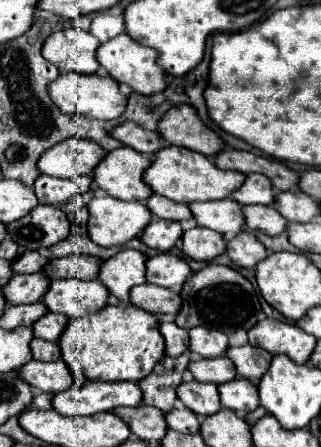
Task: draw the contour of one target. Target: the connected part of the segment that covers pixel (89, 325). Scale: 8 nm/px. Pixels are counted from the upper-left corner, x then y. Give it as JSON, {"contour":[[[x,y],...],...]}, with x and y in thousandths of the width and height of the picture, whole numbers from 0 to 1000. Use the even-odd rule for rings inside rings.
{"contour":[[[330,685],[299,702],[218,716],[181,774],[224,832],[312,855],[430,855],[511,796],[511,756],[492,743],[492,716],[424,685]]]}

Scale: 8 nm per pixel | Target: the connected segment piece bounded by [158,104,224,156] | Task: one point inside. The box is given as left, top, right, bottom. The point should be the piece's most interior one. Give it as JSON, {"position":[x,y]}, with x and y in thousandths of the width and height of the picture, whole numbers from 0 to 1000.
{"position":[561,282]}

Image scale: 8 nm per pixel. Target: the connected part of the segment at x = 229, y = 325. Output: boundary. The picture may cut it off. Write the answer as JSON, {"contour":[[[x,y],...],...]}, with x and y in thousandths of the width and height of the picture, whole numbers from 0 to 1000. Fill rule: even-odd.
{"contour":[[[648,591],[642,600],[604,609],[579,635],[567,640],[567,698],[548,711],[548,725],[579,729],[579,738],[604,729],[636,729],[636,734],[673,734],[685,743],[723,747],[741,734],[779,738],[804,716],[822,711],[816,689],[810,689],[810,667],[791,649],[791,640],[735,604],[710,595],[673,595]]]}

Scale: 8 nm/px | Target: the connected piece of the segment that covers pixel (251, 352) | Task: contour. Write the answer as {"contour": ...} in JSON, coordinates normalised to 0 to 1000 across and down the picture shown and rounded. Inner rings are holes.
{"contour":[[[760,770],[741,779],[717,774],[704,792],[729,810],[741,841],[754,841],[791,859],[804,859],[810,841],[822,837],[822,828],[835,828],[835,814],[847,805],[847,796],[835,787],[822,787],[822,779],[798,779],[779,770]]]}

